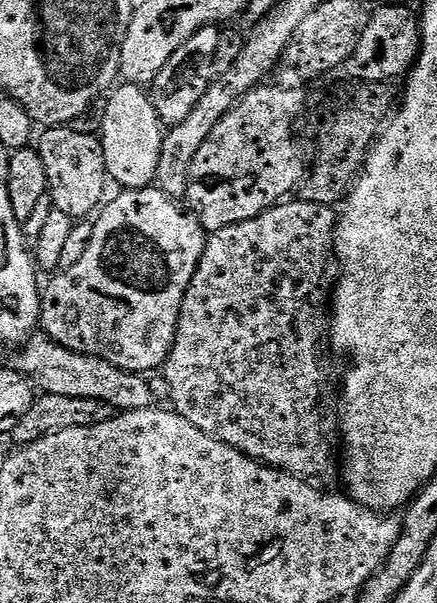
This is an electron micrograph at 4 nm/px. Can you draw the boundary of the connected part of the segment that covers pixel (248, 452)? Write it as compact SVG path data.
M291 199L274 205L245 223L230 225L218 233L210 234L200 265L196 274L191 277L184 302L181 303L180 321L177 323L171 354L167 356L167 364L161 369L161 373L167 376L167 389L171 392L170 404L174 412L189 419L189 423L205 431L205 435L216 437L221 443L240 449L246 457L270 465L272 469L282 469L293 474L300 472L300 465L311 469L317 463L317 473L323 477L337 465L337 425L334 420L327 421L322 401L323 392L327 389L327 373L323 370L323 345L325 349L325 342L329 337L329 302L333 297L333 285L330 280L327 282L327 276L330 273L332 276L333 273L336 224L337 213L332 206Z

